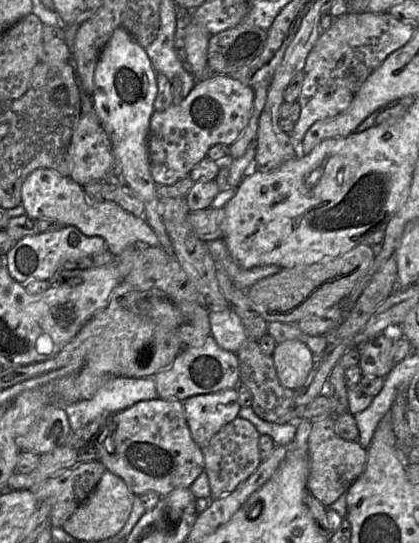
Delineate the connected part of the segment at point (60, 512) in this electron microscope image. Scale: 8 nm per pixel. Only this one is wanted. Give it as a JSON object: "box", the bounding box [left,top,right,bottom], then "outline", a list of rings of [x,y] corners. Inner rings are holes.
{"box":[29,461,106,527],"outline":[[[100,461],[83,462],[57,477],[49,478],[34,485],[29,490],[37,497],[39,504],[45,501],[51,505],[50,527],[63,527],[67,519],[95,489],[106,471],[105,466]]]}

